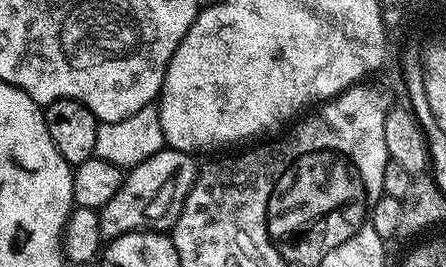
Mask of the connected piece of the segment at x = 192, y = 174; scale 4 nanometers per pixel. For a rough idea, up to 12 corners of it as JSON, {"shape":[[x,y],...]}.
{"shape":[[164,147],[98,209],[104,237],[174,228],[194,155]]}

